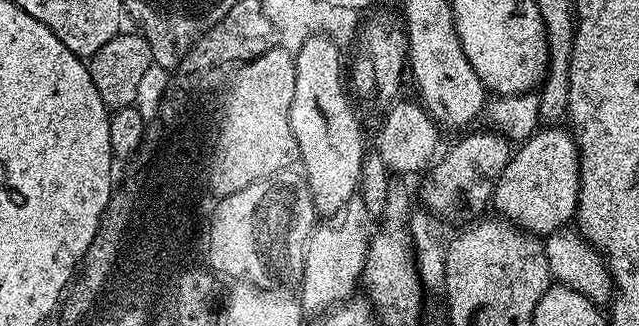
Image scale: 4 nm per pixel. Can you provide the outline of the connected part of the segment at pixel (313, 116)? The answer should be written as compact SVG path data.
M315 32L307 36L295 54L295 87L293 88L293 104L291 105L291 127L293 128L293 136L298 142L298 157L303 158L303 167L301 173L307 180L307 186L311 189L313 196L313 204L315 205L316 215L326 216L337 212L337 208L341 208L350 198L356 197L359 189L359 177L363 171L363 155L365 147L363 147L363 130L359 127L359 122L355 119L355 114L351 111L351 106L347 103L347 94L343 91L343 62L339 59L339 50L335 47L335 42L331 38L326 38L326 33Z

